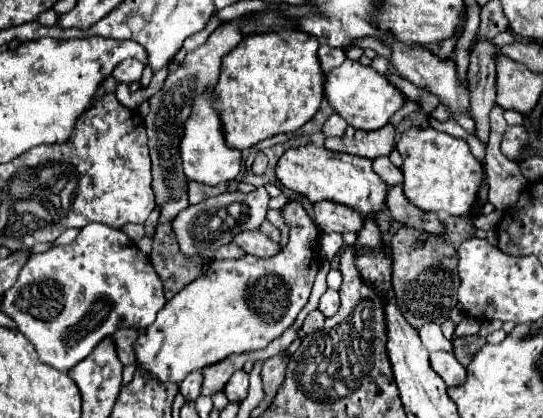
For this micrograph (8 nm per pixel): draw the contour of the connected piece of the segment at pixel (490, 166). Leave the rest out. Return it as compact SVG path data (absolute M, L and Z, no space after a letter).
M492 107L490 115L490 141L486 145L486 159L484 159L484 169L488 175L488 201L498 209L506 211L512 207L520 195L520 191L526 187L526 179L520 173L520 167L516 161L510 161L502 155L500 151L500 141L502 133L508 127L504 117L502 107Z

